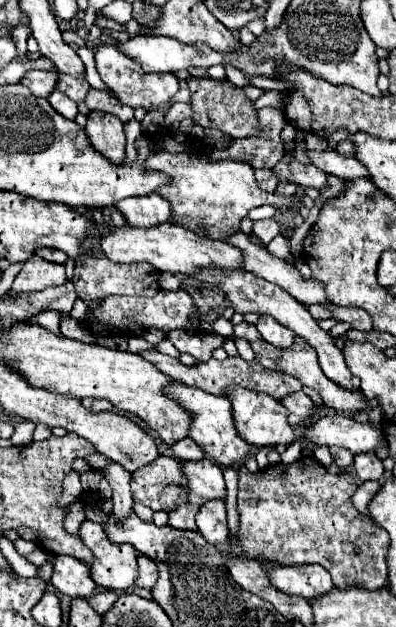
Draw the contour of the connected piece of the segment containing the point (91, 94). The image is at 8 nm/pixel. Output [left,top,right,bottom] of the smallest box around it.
[86,89,134,123]

